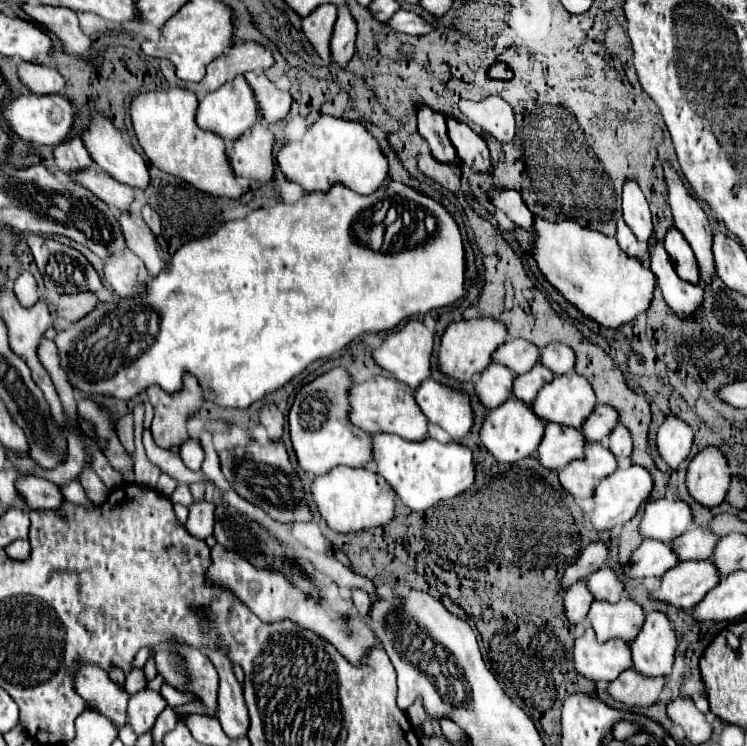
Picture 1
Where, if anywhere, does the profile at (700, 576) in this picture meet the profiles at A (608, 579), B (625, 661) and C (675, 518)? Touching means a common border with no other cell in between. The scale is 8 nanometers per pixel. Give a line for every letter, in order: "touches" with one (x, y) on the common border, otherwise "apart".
A: apart
B: apart
C: apart

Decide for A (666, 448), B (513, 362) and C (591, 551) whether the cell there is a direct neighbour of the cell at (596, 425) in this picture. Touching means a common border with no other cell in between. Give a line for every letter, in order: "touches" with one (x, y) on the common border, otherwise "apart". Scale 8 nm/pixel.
A: apart
B: apart
C: apart

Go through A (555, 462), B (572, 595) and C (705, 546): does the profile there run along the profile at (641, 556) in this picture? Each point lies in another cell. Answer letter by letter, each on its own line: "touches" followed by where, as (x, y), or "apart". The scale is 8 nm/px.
A: apart
B: apart
C: touches (675, 551)

